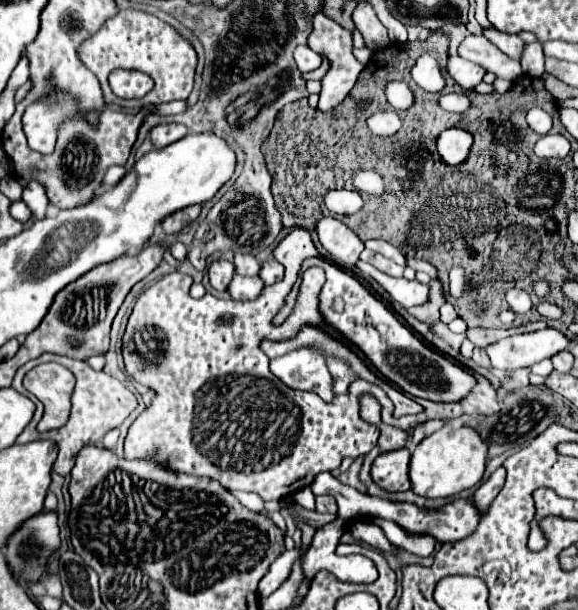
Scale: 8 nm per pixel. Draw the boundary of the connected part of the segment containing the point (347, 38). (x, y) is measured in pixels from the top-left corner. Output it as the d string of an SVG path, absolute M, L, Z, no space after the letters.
M315 16L313 30L307 38L307 46L313 52L317 52L319 56L329 60L329 70L321 78L321 94L319 94L319 110L329 112L345 100L345 96L351 92L351 88L355 86L355 82L357 82L357 78L365 66L353 56L353 32L339 26L335 20L331 20L327 16Z

